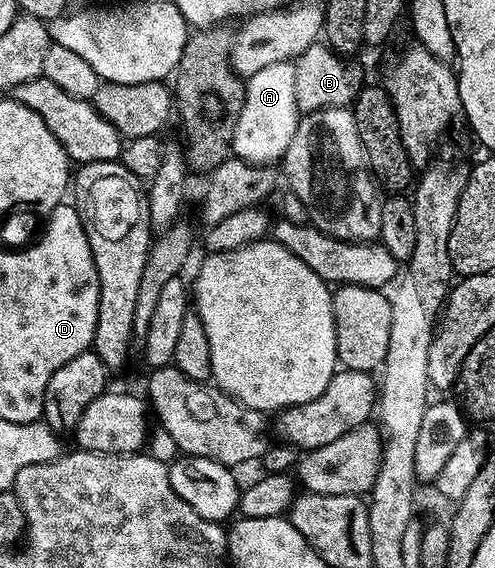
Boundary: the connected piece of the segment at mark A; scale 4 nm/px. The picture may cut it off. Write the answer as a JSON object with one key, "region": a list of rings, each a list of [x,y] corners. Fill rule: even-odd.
{"region":[[[275,62],[244,81],[245,97],[235,122],[232,155],[249,164],[273,166],[295,138],[299,113],[295,106],[295,70],[290,62]]]}

